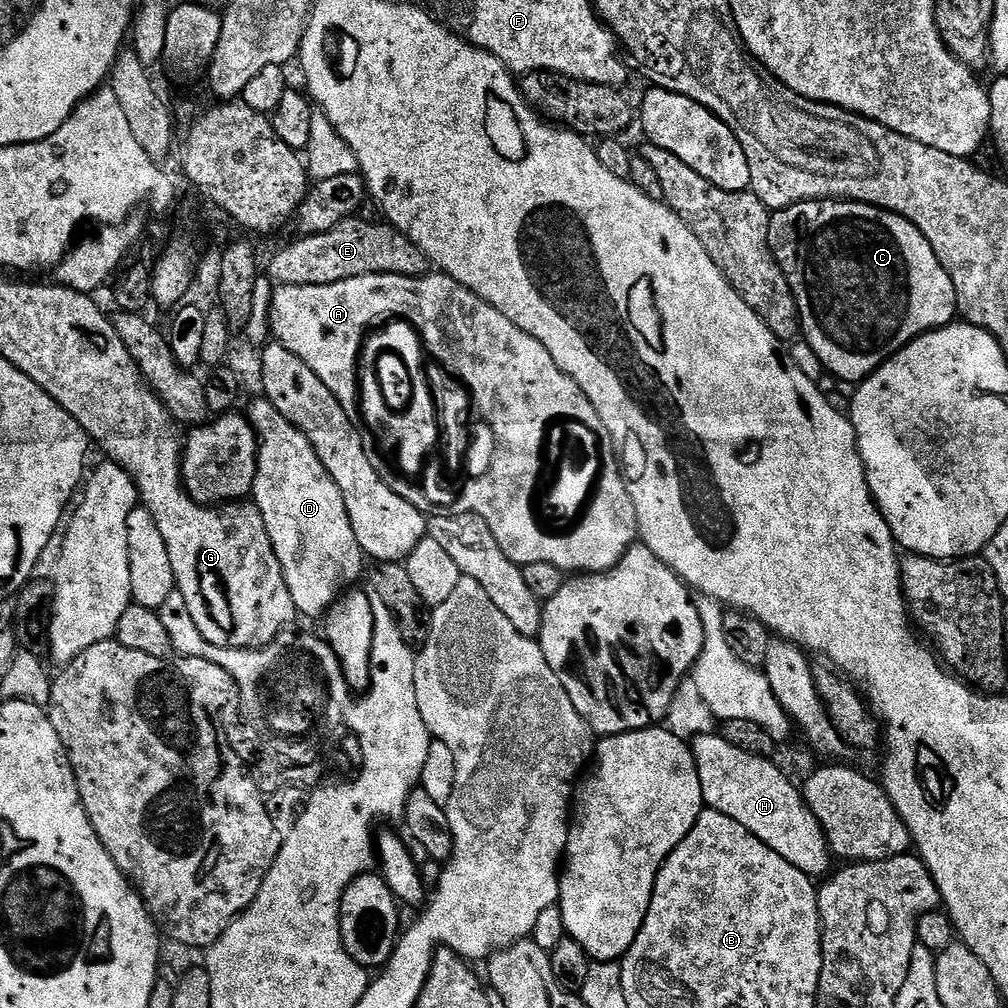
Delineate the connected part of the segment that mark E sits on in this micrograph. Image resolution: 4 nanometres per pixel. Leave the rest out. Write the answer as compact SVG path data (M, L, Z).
M353 218L342 222L338 226L334 226L334 230L330 230L326 234L318 234L317 236L302 236L293 239L293 244L288 244L272 261L268 264L266 269L266 275L276 286L290 287L290 286L326 286L327 284L333 284L334 282L342 282L346 278L358 278L359 276L365 276L366 274L398 274L399 276L422 276L429 271L430 261L428 255L419 248L413 240L403 236L402 233L396 231L391 224L387 222L379 222L380 224L371 224L368 220L360 220L361 218Z

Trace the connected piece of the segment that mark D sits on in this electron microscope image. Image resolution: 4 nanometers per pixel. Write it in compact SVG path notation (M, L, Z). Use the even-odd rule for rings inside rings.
M267 398L259 399L246 412L259 436L259 464L250 496L262 514L262 522L266 522L266 534L270 534L274 554L278 554L278 562L282 566L286 586L290 586L290 598L294 598L297 613L301 617L320 618L345 590L357 583L355 580L359 576L361 579L366 568L366 557L358 546L358 538L354 538L354 526L350 526L350 514L346 514L342 494L308 439Z

